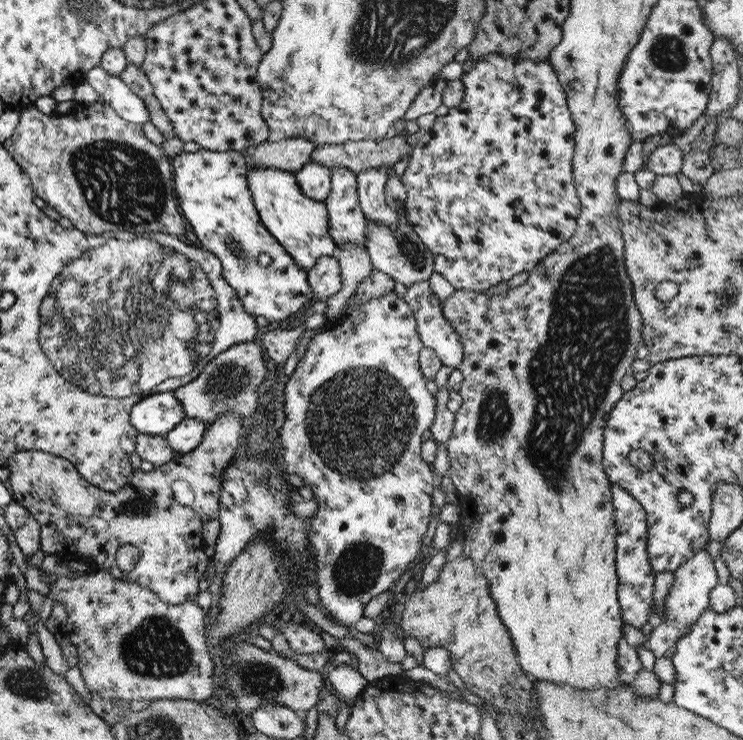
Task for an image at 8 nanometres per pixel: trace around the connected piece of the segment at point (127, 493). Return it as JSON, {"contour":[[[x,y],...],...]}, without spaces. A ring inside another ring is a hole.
{"contour":[[[224,412],[217,415],[202,434],[198,446],[191,452],[177,455],[149,472],[135,469],[124,488],[117,492],[105,492],[89,484],[68,460],[39,451],[19,451],[8,458],[8,462],[3,465],[8,471],[7,487],[13,492],[13,502],[30,511],[31,516],[37,521],[40,530],[40,549],[44,555],[61,555],[66,549],[73,550],[81,554],[81,557],[89,557],[89,561],[97,565],[97,570],[143,586],[165,604],[195,601],[198,595],[197,584],[206,578],[209,562],[205,556],[205,544],[200,538],[200,532],[203,523],[217,518],[222,479],[220,474],[233,459],[241,444],[239,437],[244,423],[235,413]],[[123,544],[131,544],[140,553],[139,561],[126,576],[123,576],[115,564],[115,553]]]}

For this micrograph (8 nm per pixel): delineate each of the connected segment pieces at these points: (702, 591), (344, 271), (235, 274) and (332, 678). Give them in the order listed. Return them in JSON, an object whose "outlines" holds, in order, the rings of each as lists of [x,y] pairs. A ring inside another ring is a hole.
{"outlines":[[[[705,549],[691,554],[691,557],[685,560],[681,567],[677,567],[677,570],[673,571],[672,574],[672,586],[669,588],[669,592],[664,598],[664,605],[662,606],[665,618],[663,618],[662,623],[655,623],[649,636],[646,637],[647,646],[649,646],[652,654],[654,654],[655,659],[662,657],[663,653],[667,652],[669,648],[674,648],[675,642],[688,632],[690,626],[708,608],[709,592],[718,585],[712,559]]],[[[352,242],[337,244],[332,256],[337,259],[342,285],[333,296],[325,300],[327,311],[323,315],[327,320],[337,318],[341,314],[343,304],[355,294],[361,281],[370,275],[372,269],[365,247],[361,248]]],[[[200,148],[197,152],[182,152],[175,155],[171,162],[173,169],[174,191],[176,203],[183,219],[191,226],[195,238],[201,242],[201,248],[213,254],[220,260],[223,280],[237,293],[243,310],[253,316],[261,316],[266,322],[285,322],[285,318],[299,308],[307,308],[311,302],[306,272],[301,270],[296,262],[283,250],[283,247],[270,235],[261,224],[257,212],[251,202],[251,195],[246,183],[246,163],[239,151],[211,152]],[[235,241],[240,248],[240,254],[228,249],[227,243]],[[259,254],[267,254],[271,262],[266,266],[257,263]]],[[[338,665],[333,667],[328,667],[326,669],[327,680],[332,686],[332,694],[337,697],[338,700],[343,702],[342,705],[345,705],[345,702],[352,702],[362,691],[363,688],[369,683],[364,680],[364,678],[350,665],[341,665],[341,668]]]]}

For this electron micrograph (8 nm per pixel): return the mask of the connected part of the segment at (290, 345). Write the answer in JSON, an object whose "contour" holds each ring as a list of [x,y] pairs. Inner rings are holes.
{"contour":[[[283,326],[271,329],[261,336],[260,347],[275,364],[283,364],[287,360],[287,356],[294,352],[297,340],[304,331],[305,329],[301,326],[292,329]]]}

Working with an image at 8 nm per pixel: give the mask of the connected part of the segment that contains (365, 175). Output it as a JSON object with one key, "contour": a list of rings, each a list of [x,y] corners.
{"contour":[[[379,166],[379,168],[357,172],[357,202],[365,219],[397,226],[401,222],[383,199],[385,180],[387,180],[390,171],[391,168],[388,166]]]}

